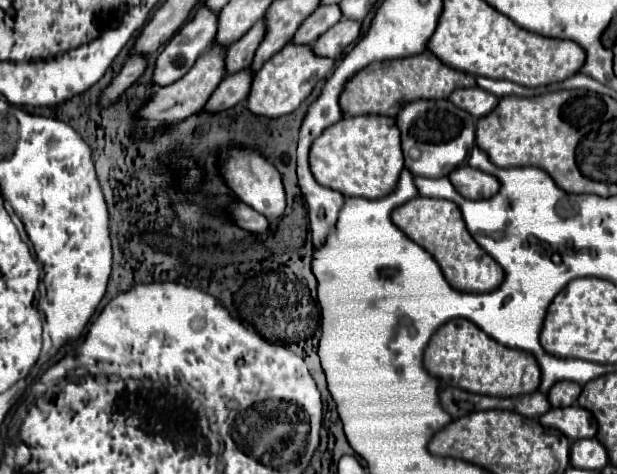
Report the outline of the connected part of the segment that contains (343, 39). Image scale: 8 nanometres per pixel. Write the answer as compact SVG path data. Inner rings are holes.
M342 18L336 26L324 32L324 36L318 36L312 50L316 52L316 56L338 58L344 52L344 48L358 38L358 34L360 34L360 24L354 20Z

